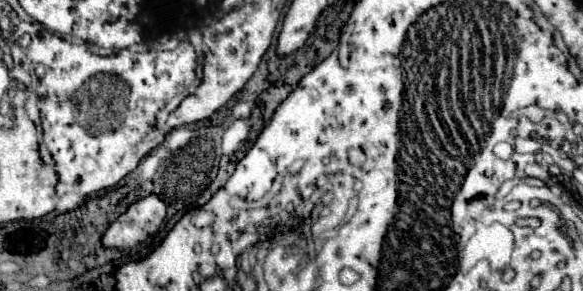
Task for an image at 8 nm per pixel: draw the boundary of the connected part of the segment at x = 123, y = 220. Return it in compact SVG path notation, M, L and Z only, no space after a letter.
M151 193L129 205L129 209L111 223L111 227L103 235L103 245L115 249L131 249L133 245L151 237L159 229L163 219L165 203L159 195Z

